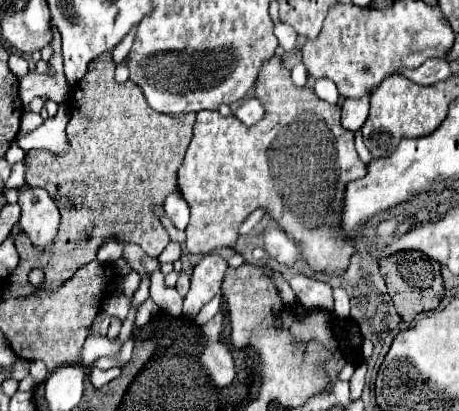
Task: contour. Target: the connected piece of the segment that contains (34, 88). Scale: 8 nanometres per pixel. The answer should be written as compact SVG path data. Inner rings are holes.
M51 24L51 32L53 32L53 40L51 40L51 48L53 54L49 58L49 72L45 74L37 74L33 80L29 80L29 74L23 78L23 84L19 84L19 98L23 102L23 106L27 106L35 96L45 96L57 104L61 104L71 88L69 80L65 78L63 72L63 56L61 56L61 36L59 30Z

